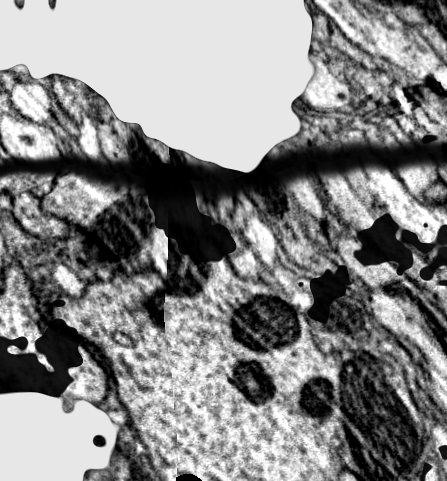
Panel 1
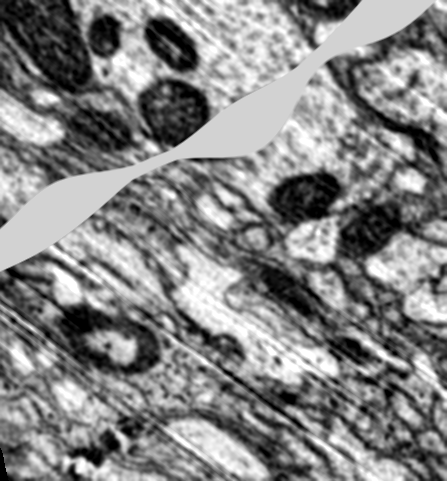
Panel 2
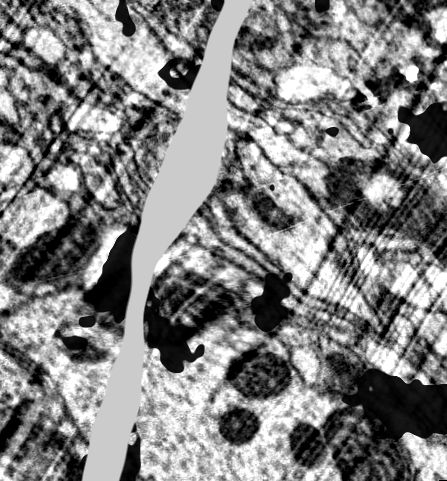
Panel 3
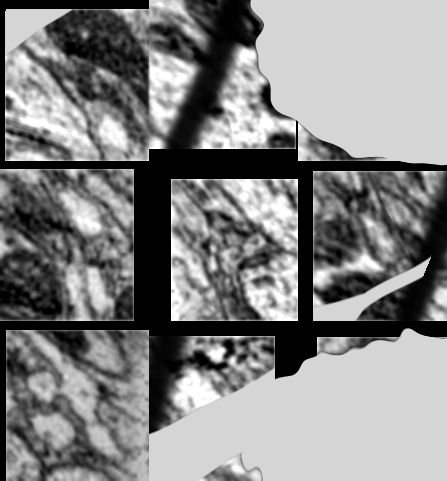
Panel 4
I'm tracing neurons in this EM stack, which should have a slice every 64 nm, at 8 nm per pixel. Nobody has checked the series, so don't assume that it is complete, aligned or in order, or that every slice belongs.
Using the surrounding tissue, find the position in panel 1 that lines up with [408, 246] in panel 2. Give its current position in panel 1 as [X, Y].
[84, 209]

